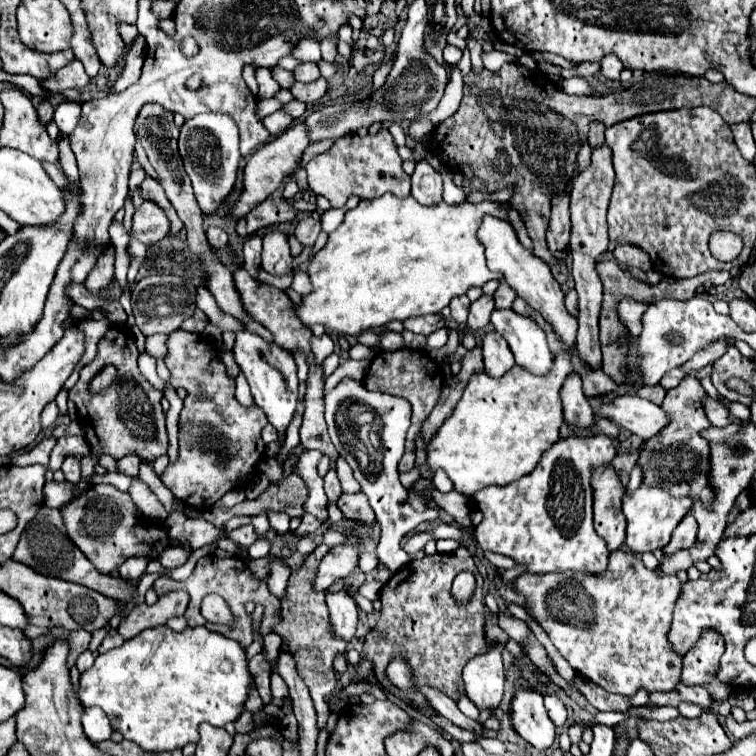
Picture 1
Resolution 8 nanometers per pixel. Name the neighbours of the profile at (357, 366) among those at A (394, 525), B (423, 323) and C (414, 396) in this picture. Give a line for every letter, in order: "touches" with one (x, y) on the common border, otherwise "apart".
A: touches (341, 380)
B: apart
C: touches (368, 369)

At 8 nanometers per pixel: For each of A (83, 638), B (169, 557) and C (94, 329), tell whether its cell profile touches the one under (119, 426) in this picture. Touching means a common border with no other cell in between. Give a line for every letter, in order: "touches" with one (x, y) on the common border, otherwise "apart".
A: apart
B: apart
C: touches (92, 359)

